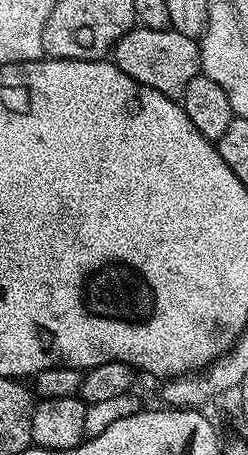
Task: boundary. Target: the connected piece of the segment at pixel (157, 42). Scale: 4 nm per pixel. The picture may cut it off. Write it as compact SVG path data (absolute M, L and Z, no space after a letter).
M140 26L125 33L115 42L113 62L126 75L133 77L133 81L149 89L157 89L157 93L172 97L182 96L185 85L189 85L189 81L193 81L193 77L201 71L199 44L196 40L176 31L158 31Z

